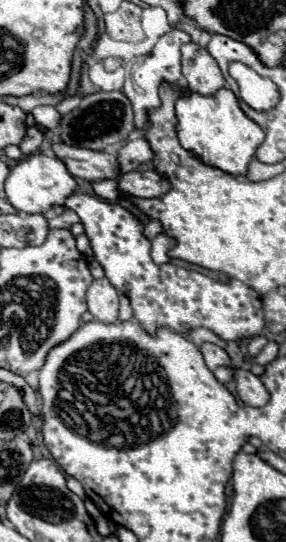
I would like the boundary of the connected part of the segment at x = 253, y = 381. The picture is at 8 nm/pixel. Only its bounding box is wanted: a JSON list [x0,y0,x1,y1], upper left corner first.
[236,370,270,406]

